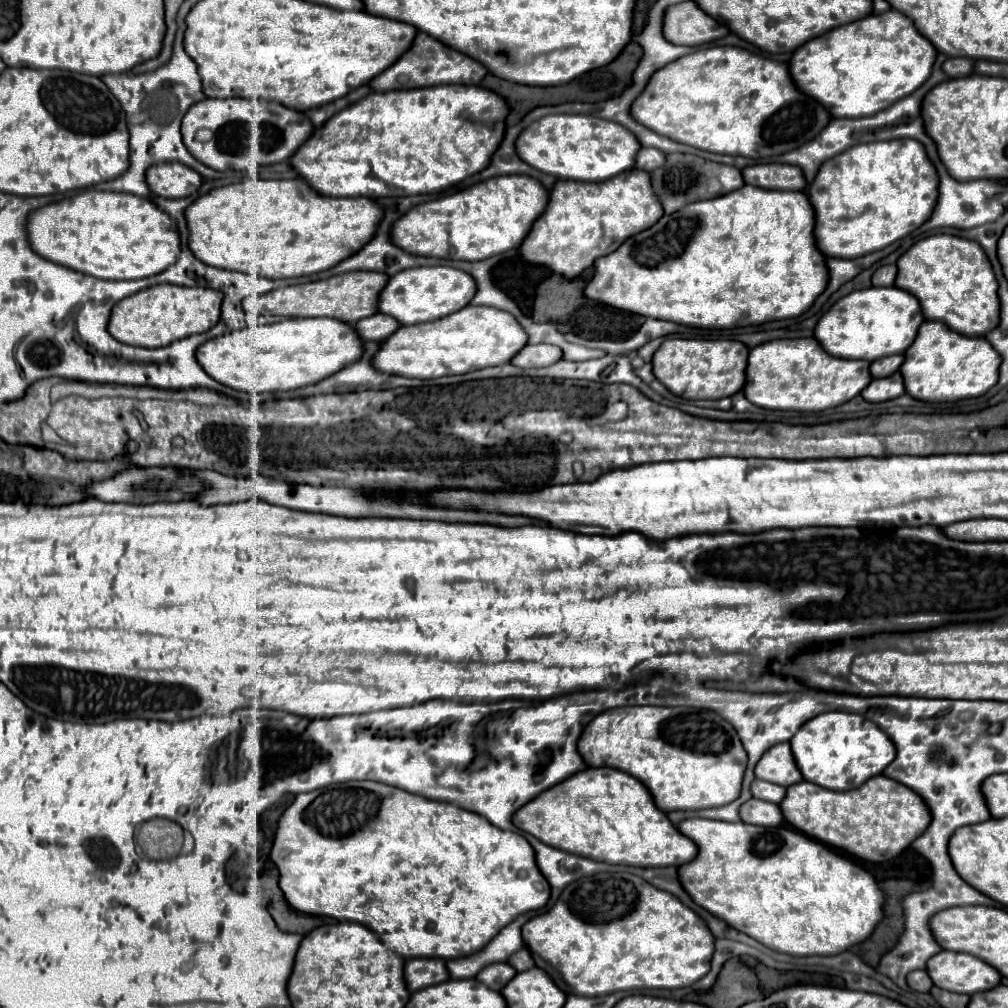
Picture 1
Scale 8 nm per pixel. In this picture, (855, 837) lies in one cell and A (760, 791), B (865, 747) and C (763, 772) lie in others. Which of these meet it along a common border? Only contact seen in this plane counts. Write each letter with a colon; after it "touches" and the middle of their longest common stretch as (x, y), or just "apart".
A: touches (784, 796)
B: touches (839, 790)
C: touches (795, 783)

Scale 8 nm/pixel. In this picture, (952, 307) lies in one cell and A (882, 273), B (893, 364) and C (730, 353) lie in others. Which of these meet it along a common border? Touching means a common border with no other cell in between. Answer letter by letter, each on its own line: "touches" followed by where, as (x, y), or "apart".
A: touches (895, 275)
B: apart
C: apart

